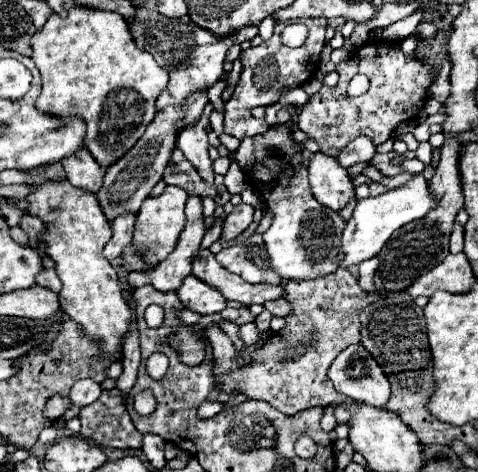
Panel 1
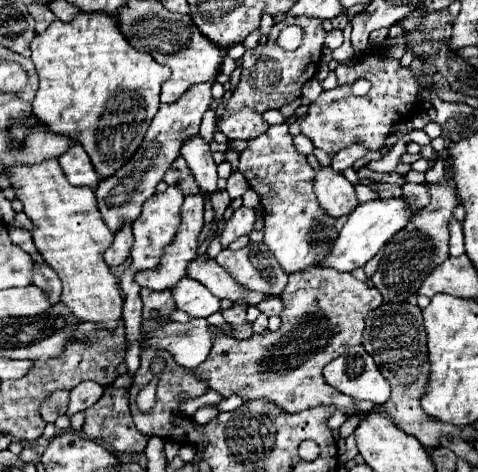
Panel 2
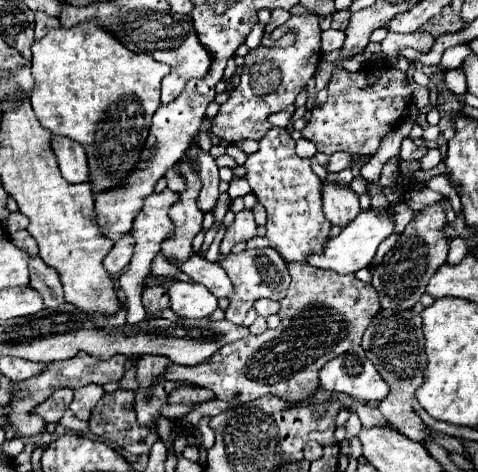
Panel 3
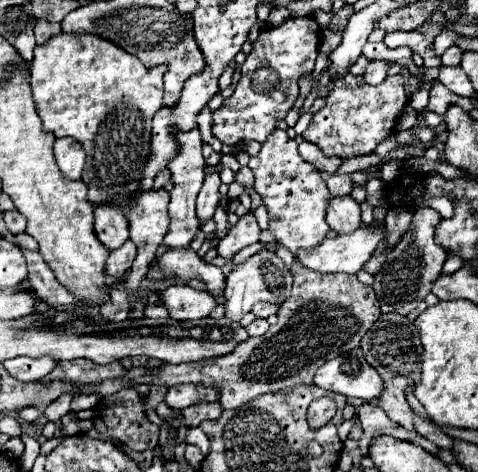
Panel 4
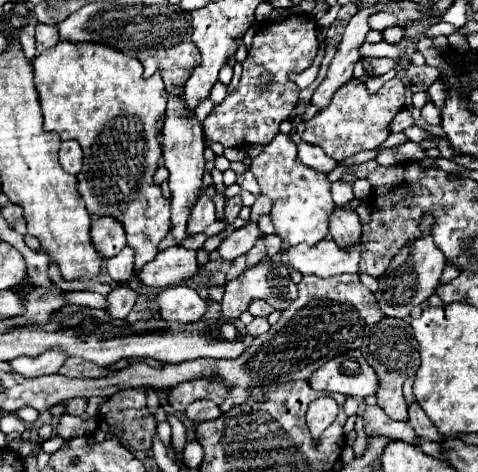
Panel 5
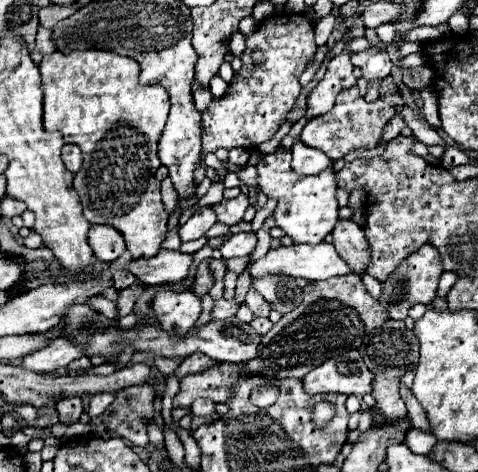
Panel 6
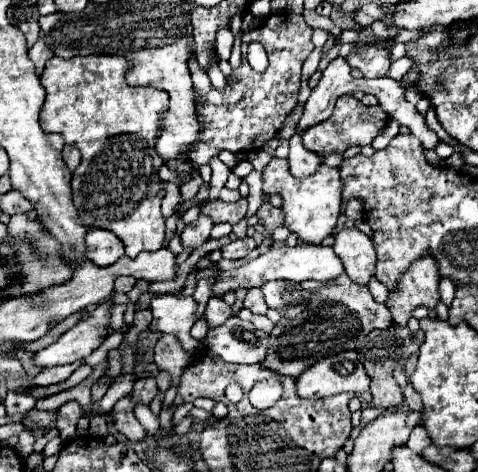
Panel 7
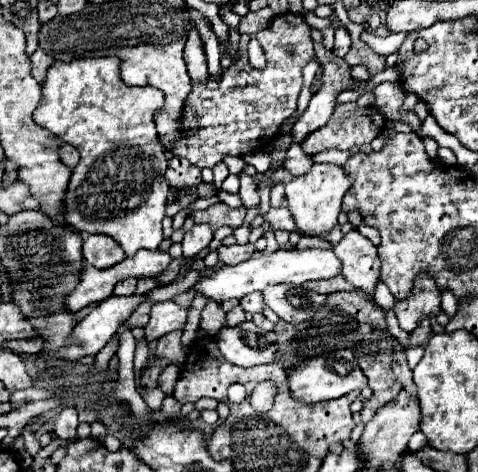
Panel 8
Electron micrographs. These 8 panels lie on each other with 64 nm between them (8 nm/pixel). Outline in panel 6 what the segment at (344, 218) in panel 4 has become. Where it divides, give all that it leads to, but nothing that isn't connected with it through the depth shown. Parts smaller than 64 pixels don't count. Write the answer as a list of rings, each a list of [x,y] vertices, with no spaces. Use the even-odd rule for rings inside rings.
[[[352,218],[338,220],[332,230],[332,238],[334,238],[332,244],[336,246],[336,252],[344,260],[348,260],[348,264],[356,274],[362,274],[370,256],[362,226],[358,226]]]

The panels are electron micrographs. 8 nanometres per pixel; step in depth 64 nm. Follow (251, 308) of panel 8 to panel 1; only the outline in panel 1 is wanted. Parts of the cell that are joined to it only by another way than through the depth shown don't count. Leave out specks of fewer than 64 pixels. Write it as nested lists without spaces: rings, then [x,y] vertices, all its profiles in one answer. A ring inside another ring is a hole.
[[[286,300],[266,302],[266,304],[264,304],[264,308],[266,308],[266,310],[270,310],[270,312],[272,312],[272,316],[282,316],[282,318],[290,316],[290,304],[288,304]]]

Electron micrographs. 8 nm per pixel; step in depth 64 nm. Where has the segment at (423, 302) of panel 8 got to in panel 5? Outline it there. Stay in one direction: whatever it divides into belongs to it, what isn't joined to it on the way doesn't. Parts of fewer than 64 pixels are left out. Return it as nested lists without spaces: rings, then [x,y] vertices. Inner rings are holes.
[[[424,214],[420,220],[420,236],[408,244],[404,244],[404,248],[400,250],[400,254],[396,254],[392,258],[390,268],[384,272],[384,276],[378,278],[378,290],[376,290],[376,300],[382,308],[382,312],[386,316],[396,316],[396,318],[406,318],[410,316],[410,310],[422,302],[428,300],[428,296],[434,294],[442,270],[446,266],[444,254],[436,248],[430,228],[434,224],[434,216],[432,214]]]

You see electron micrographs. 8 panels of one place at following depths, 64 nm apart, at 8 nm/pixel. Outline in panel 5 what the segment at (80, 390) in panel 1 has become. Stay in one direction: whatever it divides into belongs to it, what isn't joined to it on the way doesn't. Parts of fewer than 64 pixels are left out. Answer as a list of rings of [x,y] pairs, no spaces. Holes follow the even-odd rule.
[[[72,398],[66,402],[66,412],[72,416],[80,416],[82,412],[86,412],[86,408],[88,408],[88,400],[84,398]]]

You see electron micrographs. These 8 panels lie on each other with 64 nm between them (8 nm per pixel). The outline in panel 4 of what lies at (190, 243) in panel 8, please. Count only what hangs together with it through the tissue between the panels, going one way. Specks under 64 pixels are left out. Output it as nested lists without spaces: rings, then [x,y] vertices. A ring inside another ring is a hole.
[[[206,166],[206,178],[204,178],[204,186],[198,194],[196,200],[196,214],[200,216],[200,220],[208,220],[214,216],[216,208],[218,208],[218,200],[220,200],[220,176],[216,172],[216,166]]]

